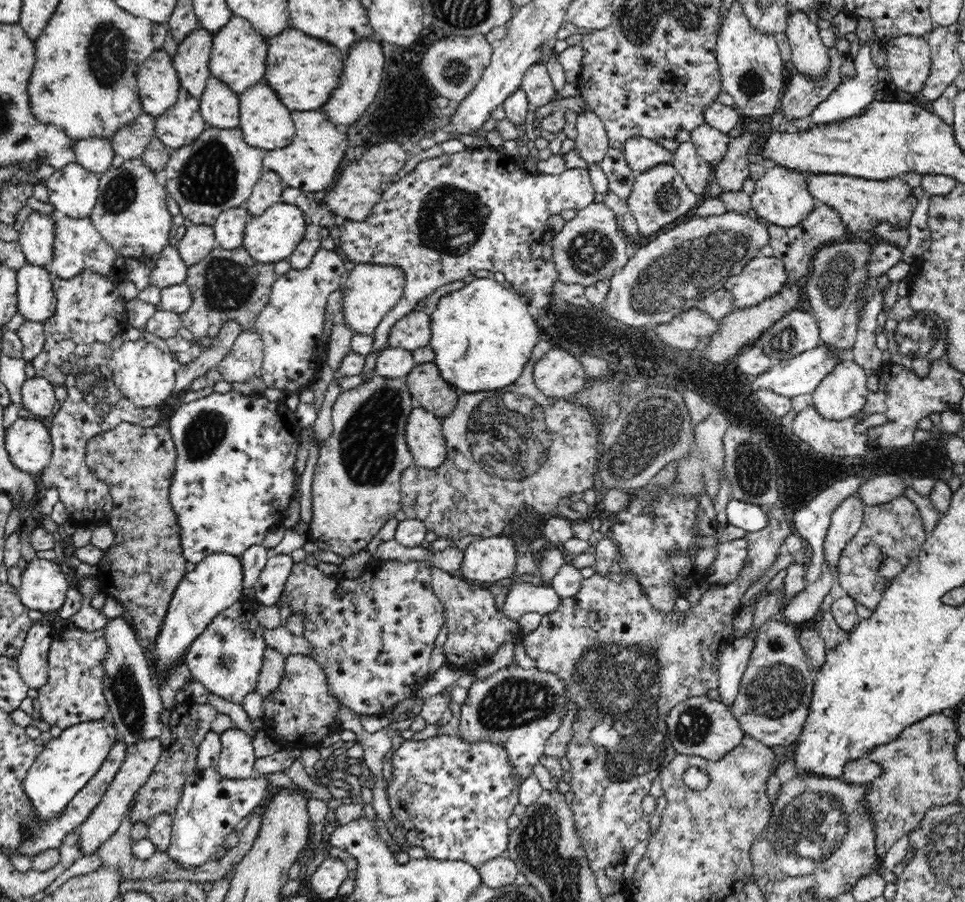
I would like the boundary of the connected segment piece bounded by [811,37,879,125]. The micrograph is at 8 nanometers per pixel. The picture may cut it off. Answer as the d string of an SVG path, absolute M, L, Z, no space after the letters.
M874 37L853 60L856 76L841 84L812 113L815 125L840 123L864 113L876 101L878 71L870 57L870 46Z

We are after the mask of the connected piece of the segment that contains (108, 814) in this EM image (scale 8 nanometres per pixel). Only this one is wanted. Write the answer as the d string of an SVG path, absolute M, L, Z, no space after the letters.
M160 739L138 740L136 744L130 744L131 752L126 754L126 760L122 763L120 770L116 772L108 790L104 793L98 806L92 811L87 820L79 826L80 834L78 840L81 841L83 856L97 852L97 848L112 834L120 829L120 824L124 820L125 812L134 794L146 784L148 776L152 776L152 770L162 755L162 742Z

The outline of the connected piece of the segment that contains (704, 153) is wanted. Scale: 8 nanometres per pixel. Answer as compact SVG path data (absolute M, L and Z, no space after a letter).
M705 123L692 132L691 142L695 145L697 153L714 167L718 162L722 162L730 138L729 134L724 134Z

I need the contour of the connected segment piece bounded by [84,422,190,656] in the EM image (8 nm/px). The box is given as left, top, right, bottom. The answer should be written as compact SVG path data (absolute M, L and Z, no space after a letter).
M121 422L115 428L92 436L86 445L84 461L96 477L108 485L112 495L113 510L108 516L114 531L114 543L97 565L97 580L107 597L112 597L132 617L135 635L145 652L153 652L156 637L162 629L171 598L184 579L190 565L184 559L181 530L176 513L169 501L169 488L176 466L177 452L168 427L156 425L142 427Z

